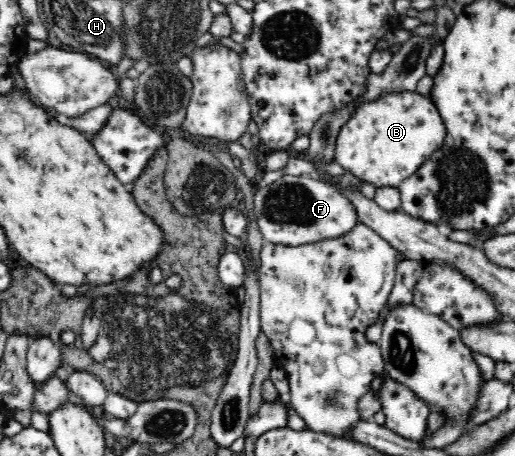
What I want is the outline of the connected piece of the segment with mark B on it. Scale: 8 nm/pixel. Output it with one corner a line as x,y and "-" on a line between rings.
410,90
382,93
376,100
363,102
340,130
335,161
376,188
397,188
443,144
445,136
442,115
429,97

